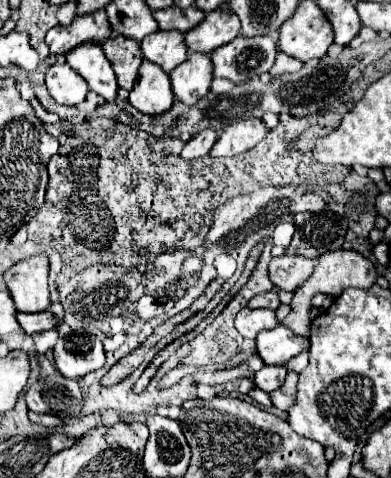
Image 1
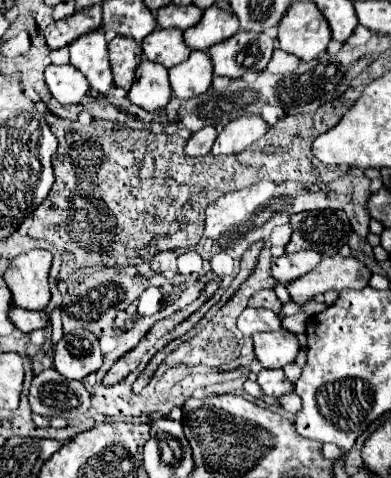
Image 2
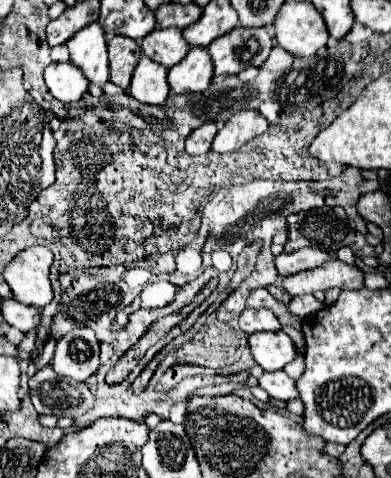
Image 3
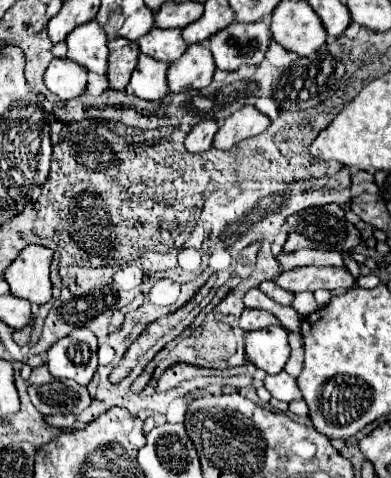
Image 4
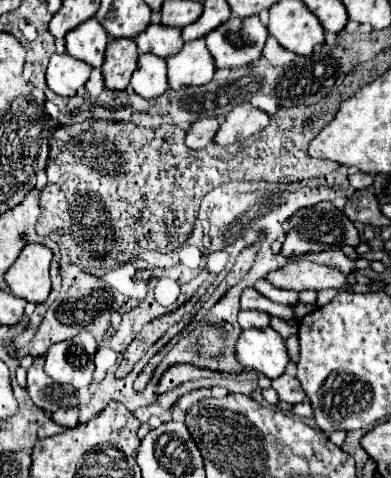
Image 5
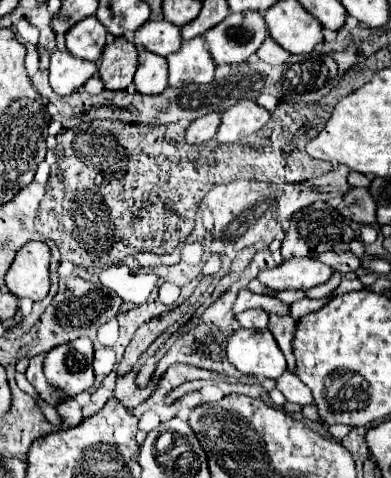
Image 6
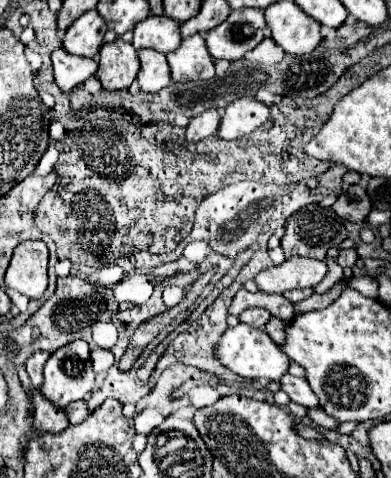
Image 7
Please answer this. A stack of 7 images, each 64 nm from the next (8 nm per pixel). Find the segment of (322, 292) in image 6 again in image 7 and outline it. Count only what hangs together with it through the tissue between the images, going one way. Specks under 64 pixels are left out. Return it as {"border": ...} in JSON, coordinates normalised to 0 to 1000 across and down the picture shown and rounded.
{"border":[[[849,517],[849,523],[839,527],[839,536],[834,536],[834,556],[839,556],[839,573],[829,577],[829,586],[813,594],[813,598],[803,598],[803,611],[834,611],[834,607],[844,607],[870,582],[875,582],[875,561],[870,561],[870,552],[862,550],[862,538],[867,533],[867,521],[862,517]]]}

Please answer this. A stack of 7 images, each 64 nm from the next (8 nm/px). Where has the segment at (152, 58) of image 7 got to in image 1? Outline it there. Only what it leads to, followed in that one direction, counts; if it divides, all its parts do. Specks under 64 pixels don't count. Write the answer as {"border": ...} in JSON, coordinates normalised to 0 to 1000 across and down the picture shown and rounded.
{"border":[[[368,126],[353,146],[353,163],[348,163],[343,184],[332,188],[327,209],[348,230],[368,238],[384,238],[384,243],[414,238],[445,213],[430,155],[404,134]]]}

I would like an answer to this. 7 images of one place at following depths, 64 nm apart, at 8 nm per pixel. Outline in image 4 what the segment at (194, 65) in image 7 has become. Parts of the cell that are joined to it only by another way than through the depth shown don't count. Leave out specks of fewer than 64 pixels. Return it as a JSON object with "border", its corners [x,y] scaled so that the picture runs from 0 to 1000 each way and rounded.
{"border":[[[486,92],[460,126],[430,134],[430,176],[440,192],[481,184],[522,184],[542,172],[552,151],[547,121],[527,92]]]}

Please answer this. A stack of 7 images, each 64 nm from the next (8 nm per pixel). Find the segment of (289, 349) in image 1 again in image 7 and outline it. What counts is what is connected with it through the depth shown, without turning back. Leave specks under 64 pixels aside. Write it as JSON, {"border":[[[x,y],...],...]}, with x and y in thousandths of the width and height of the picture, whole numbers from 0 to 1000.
{"border":[[[609,674],[563,703],[558,720],[547,724],[547,749],[629,795],[716,795],[737,778],[742,762],[737,745],[696,715],[680,695],[665,695],[624,674]]]}

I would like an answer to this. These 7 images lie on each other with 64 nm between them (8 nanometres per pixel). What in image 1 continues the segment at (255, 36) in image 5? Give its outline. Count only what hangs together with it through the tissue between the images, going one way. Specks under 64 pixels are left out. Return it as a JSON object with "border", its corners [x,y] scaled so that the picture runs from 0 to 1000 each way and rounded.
{"border":[[[604,75],[604,84],[593,84],[593,92],[573,92],[563,100],[552,100],[552,109],[537,113],[542,130],[547,130],[547,159],[552,163],[583,163],[593,172],[619,172],[634,167],[639,159],[665,159],[675,151],[685,151],[706,126],[706,92],[691,75]]]}

